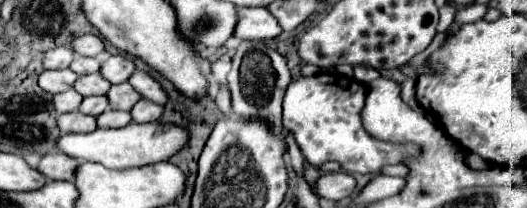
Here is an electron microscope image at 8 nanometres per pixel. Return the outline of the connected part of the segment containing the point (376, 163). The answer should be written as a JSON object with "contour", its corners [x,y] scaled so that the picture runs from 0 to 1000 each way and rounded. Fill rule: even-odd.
{"contour":[[[603,351],[569,370],[543,428],[535,582],[546,611],[584,784],[607,803],[619,774],[641,774],[657,832],[706,832],[717,841],[729,793],[755,793],[793,755],[789,697],[755,697],[721,678],[694,639],[683,543],[694,495],[694,409],[634,351]]]}

